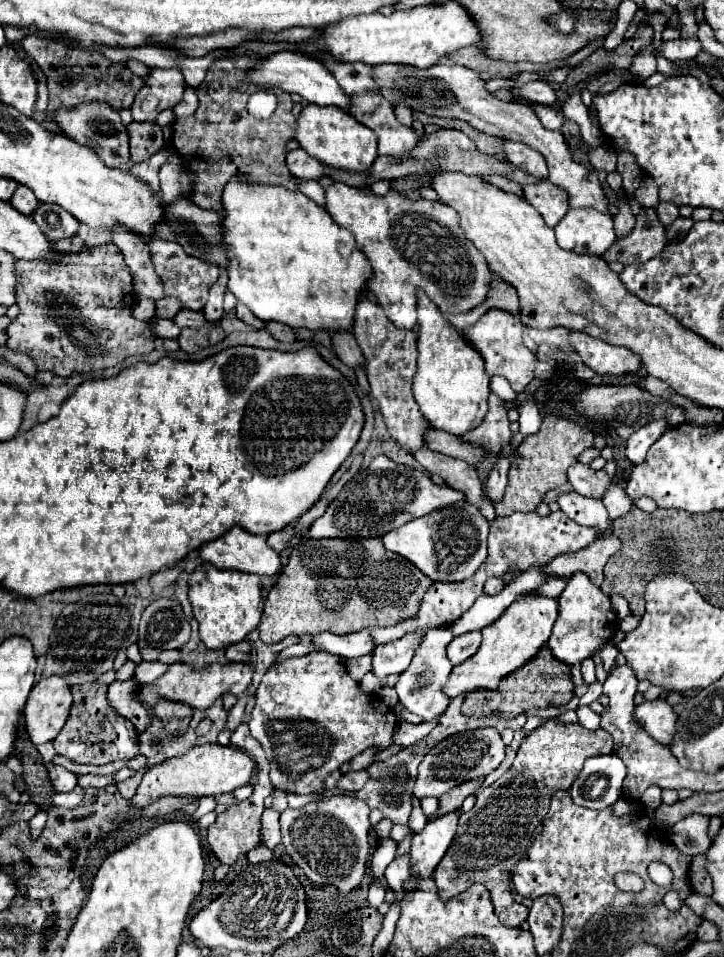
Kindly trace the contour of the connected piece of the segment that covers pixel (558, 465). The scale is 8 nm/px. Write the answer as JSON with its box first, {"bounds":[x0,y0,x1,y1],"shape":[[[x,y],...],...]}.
{"bounds":[496,415,594,517],"shape":[[[554,415],[546,417],[542,421],[538,435],[526,437],[524,443],[518,447],[518,453],[522,455],[522,459],[518,459],[518,463],[514,463],[510,467],[506,499],[502,503],[498,503],[496,515],[508,517],[516,511],[524,511],[524,513],[536,511],[536,507],[544,501],[544,495],[550,489],[556,489],[568,481],[568,477],[566,477],[568,467],[578,459],[578,455],[584,449],[592,447],[592,441],[594,441],[594,435],[586,425],[574,423],[566,417],[554,417]]]}

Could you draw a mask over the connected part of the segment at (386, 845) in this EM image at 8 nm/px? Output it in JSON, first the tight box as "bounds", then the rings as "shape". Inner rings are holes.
{"bounds":[370,839,396,879],"shape":[[[386,839],[386,841],[376,849],[376,853],[372,855],[370,873],[372,873],[374,879],[382,879],[382,877],[384,877],[384,869],[392,863],[394,855],[396,855],[396,845],[394,845],[390,839]]]}

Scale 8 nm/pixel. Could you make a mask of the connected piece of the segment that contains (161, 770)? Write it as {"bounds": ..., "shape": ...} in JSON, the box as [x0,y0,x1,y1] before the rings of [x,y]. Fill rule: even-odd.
{"bounds":[130,745,256,809],"shape":[[[200,745],[188,751],[182,757],[174,757],[162,765],[150,767],[138,789],[136,795],[130,799],[130,805],[136,809],[144,809],[152,801],[164,795],[174,797],[214,797],[220,793],[230,793],[242,785],[246,785],[254,773],[256,765],[252,757],[244,751],[238,751],[236,747],[222,747],[222,745]]]}

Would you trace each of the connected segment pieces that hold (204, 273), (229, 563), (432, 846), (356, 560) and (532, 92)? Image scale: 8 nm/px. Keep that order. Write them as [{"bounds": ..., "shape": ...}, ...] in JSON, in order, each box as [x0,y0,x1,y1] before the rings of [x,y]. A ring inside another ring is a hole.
[{"bounds":[148,237,220,311],"shape":[[[152,237],[148,245],[150,245],[154,267],[158,269],[158,275],[162,277],[162,283],[166,287],[166,295],[178,297],[182,301],[184,309],[202,311],[204,305],[206,305],[206,299],[208,299],[208,291],[216,283],[220,269],[216,265],[212,265],[212,263],[204,263],[204,261],[200,261],[196,257],[186,255],[178,243],[168,243],[168,241]]]},{"bounds":[200,527,280,575],"shape":[[[232,527],[220,539],[206,543],[200,557],[218,569],[234,569],[254,575],[276,575],[280,571],[280,555],[268,545],[266,537],[256,537],[240,527]]]},{"bounds":[404,813,458,891],"shape":[[[446,813],[430,819],[426,827],[412,835],[410,847],[410,879],[404,881],[406,891],[416,891],[418,879],[426,879],[434,873],[442,855],[450,847],[458,825],[458,813]]]},{"bounds":[258,537,432,645],"shape":[[[334,537],[334,539],[302,539],[290,553],[290,559],[288,559],[288,565],[284,567],[282,575],[278,577],[276,585],[270,589],[268,593],[268,599],[264,603],[264,611],[262,611],[262,621],[258,625],[260,629],[260,639],[268,645],[272,643],[278,643],[290,635],[318,635],[318,633],[334,633],[334,635],[348,635],[348,633],[356,633],[356,631],[362,631],[366,627],[390,627],[390,625],[396,625],[396,623],[402,623],[404,619],[410,619],[410,617],[416,617],[418,615],[418,607],[420,607],[420,601],[424,597],[424,593],[430,589],[432,581],[426,579],[426,575],[422,575],[422,571],[418,571],[414,565],[410,565],[408,559],[402,559],[400,555],[394,555],[392,551],[386,551],[382,547],[382,541],[380,539],[340,539],[340,537]]]},{"bounds":[512,81,556,105],"shape":[[[532,81],[528,85],[524,85],[522,89],[512,89],[514,97],[524,97],[526,101],[532,103],[540,103],[540,105],[556,105],[556,91],[544,83],[544,81]]]}]

